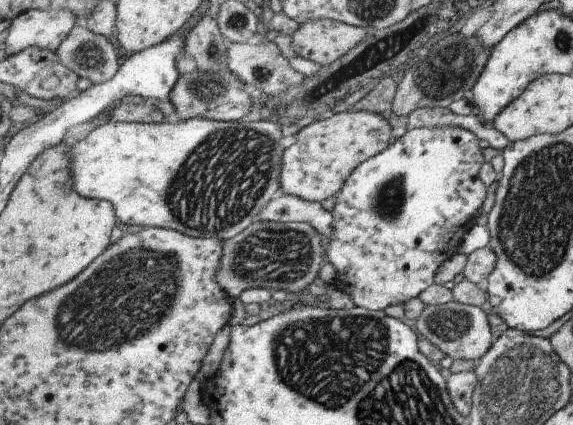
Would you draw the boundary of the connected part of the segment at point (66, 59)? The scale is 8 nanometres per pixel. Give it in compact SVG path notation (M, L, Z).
M83 25L73 30L57 51L61 63L95 84L107 83L123 67L124 54L116 42L95 34Z

